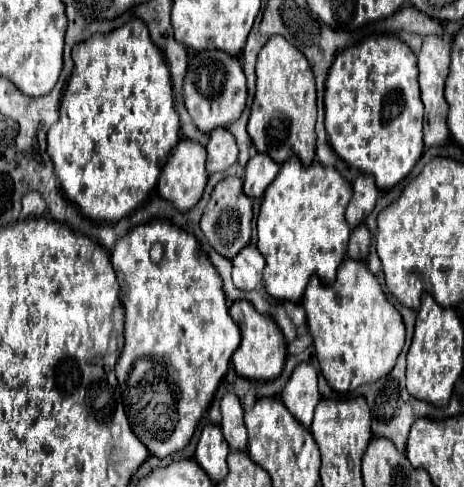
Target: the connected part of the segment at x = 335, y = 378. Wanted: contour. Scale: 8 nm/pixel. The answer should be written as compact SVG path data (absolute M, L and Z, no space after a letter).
M345 259L331 287L321 287L319 279L311 279L301 303L307 311L321 373L335 391L353 391L393 371L405 343L405 325L363 261Z

